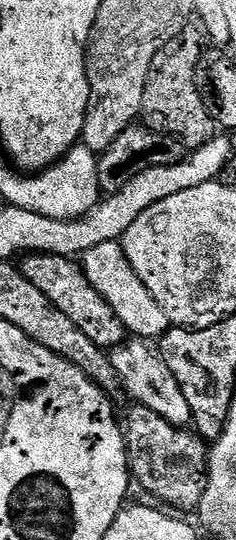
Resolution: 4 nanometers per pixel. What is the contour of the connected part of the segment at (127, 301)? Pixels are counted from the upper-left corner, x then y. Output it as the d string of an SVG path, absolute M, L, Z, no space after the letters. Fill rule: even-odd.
M120 241L95 244L95 248L91 248L83 256L83 269L87 280L101 293L103 300L111 304L115 316L119 316L126 331L134 339L157 340L170 329L171 323L165 315L165 309L157 303L155 296L151 296L143 280L135 272L135 268L131 268L125 255L125 247Z

